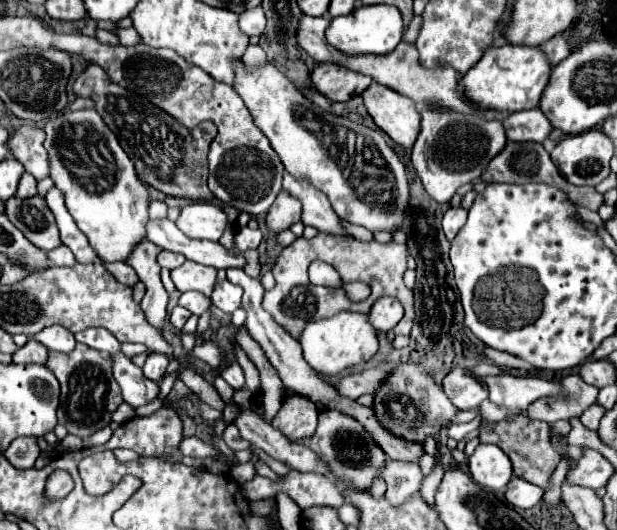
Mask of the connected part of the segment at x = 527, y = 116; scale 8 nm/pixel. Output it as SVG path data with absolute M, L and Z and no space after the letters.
M539 109L509 113L503 119L503 127L511 141L537 141L537 143L543 143L553 129Z

